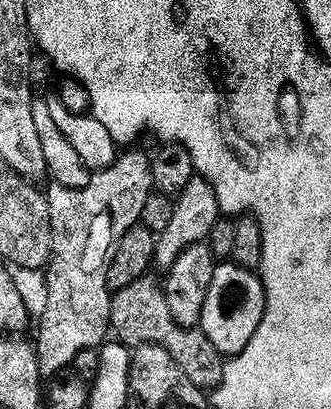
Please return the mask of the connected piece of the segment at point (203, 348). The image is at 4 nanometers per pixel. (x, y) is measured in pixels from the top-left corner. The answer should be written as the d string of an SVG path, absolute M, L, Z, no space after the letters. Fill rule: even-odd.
M138 276L113 291L110 300L110 326L118 329L117 337L123 343L134 344L139 340L155 342L168 352L168 356L172 356L172 360L176 360L176 364L180 364L182 371L195 384L203 388L209 387L209 382L215 381L216 371L220 366L219 347L214 346L202 329L189 330L189 325L175 319L168 308L163 287L144 277Z

